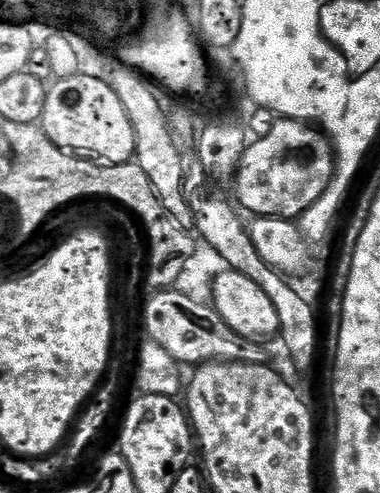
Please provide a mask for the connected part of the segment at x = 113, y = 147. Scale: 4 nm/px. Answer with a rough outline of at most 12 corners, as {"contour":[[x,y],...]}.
{"contour":[[72,75],[49,87],[39,126],[105,165],[137,154],[111,85]]}

